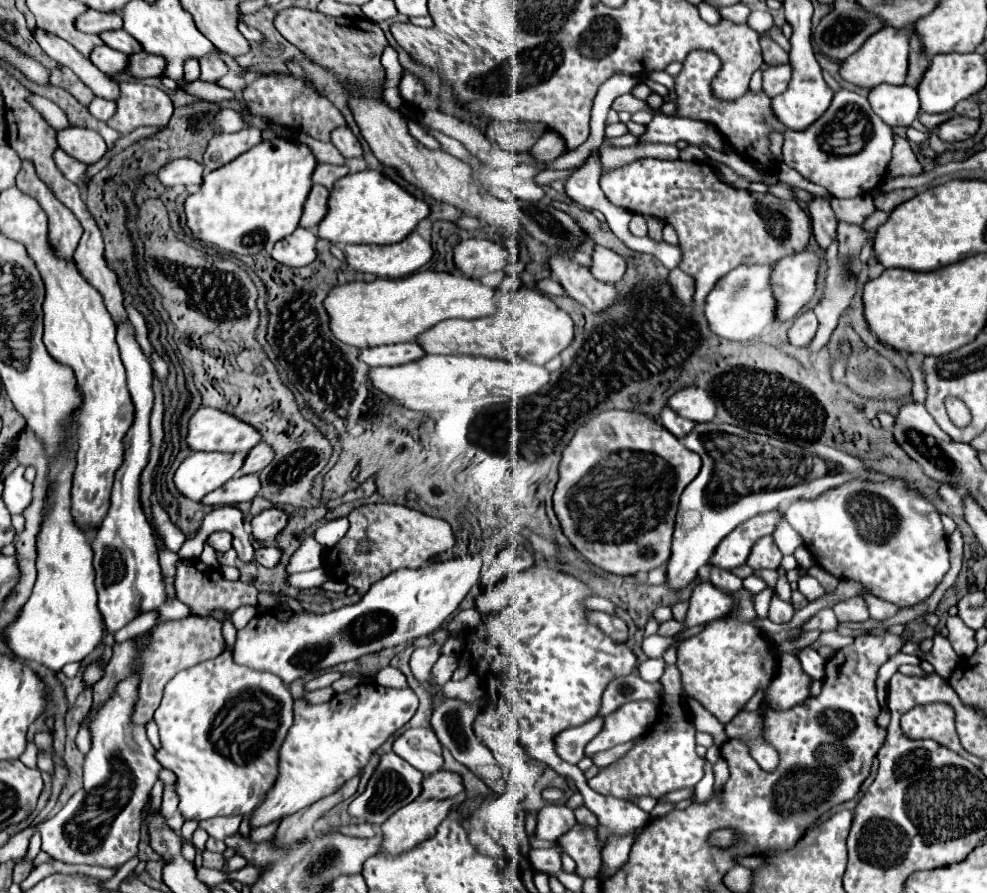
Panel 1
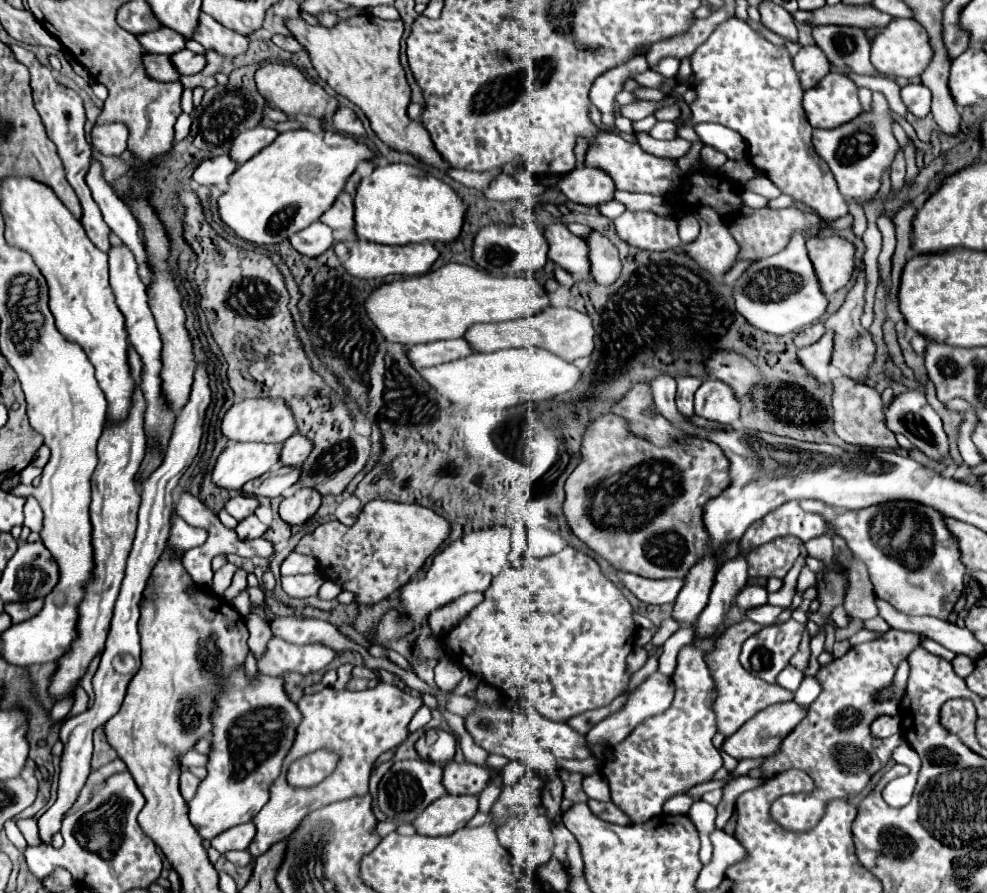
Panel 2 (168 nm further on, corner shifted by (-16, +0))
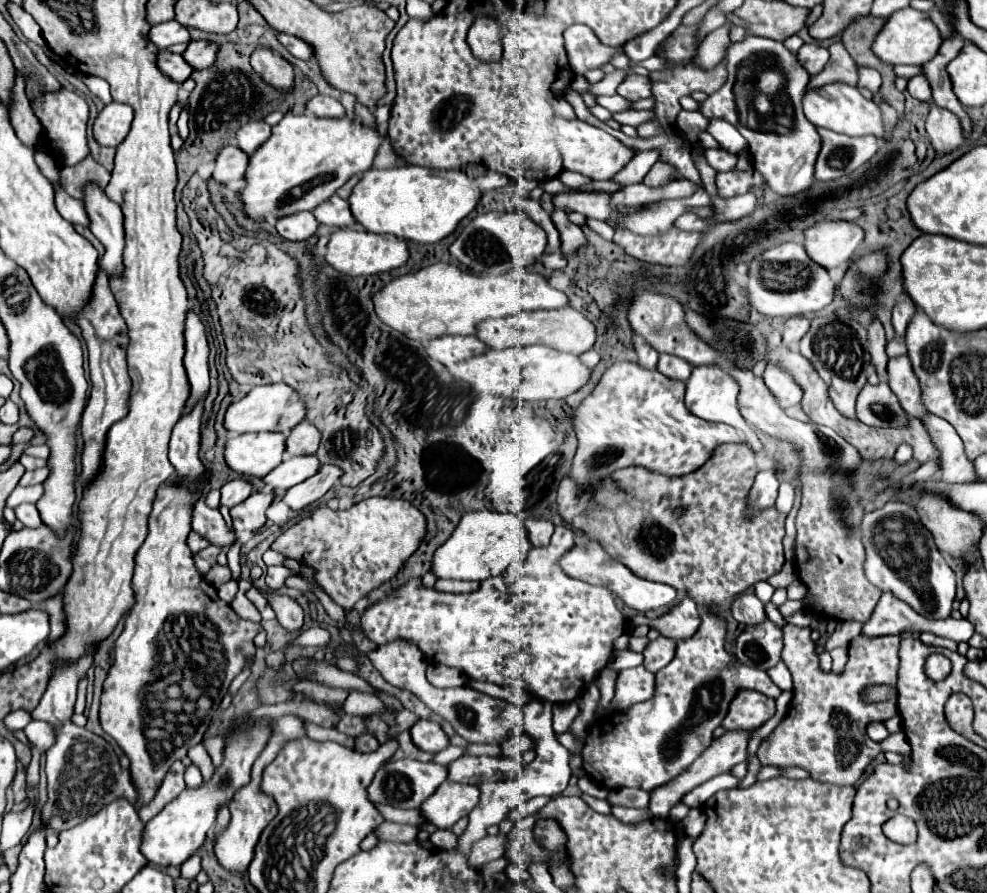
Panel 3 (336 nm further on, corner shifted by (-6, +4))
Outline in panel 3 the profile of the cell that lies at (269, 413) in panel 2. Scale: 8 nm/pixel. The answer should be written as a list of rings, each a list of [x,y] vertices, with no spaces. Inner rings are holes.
[[[272,384],[272,386],[254,386],[244,398],[232,402],[226,410],[224,428],[236,434],[246,432],[282,432],[288,434],[298,422],[304,420],[306,408],[298,400],[298,394],[286,384]]]

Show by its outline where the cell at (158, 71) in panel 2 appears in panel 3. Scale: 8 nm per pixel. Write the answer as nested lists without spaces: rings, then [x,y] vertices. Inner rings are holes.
[[[160,50],[158,52],[158,58],[156,58],[156,64],[158,68],[168,76],[172,78],[174,82],[182,84],[186,78],[190,78],[190,74],[194,72],[180,54],[172,54],[170,50]]]

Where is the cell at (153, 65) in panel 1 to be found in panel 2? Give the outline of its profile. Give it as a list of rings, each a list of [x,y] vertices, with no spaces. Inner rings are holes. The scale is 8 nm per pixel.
[[[182,50],[182,52],[176,52],[172,56],[172,62],[174,62],[174,66],[178,68],[180,74],[198,74],[206,66],[206,56],[194,54],[190,50]]]

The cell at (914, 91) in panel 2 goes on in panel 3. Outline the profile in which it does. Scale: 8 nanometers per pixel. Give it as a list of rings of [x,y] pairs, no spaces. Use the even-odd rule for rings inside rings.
[[[914,76],[908,80],[908,88],[910,96],[914,96],[916,100],[922,102],[930,102],[932,100],[932,92],[930,92],[930,84],[926,84],[926,80],[922,80],[922,76]]]

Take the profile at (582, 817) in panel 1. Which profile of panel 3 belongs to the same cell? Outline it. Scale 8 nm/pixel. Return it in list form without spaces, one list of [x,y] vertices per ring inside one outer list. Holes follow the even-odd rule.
[[[582,794],[582,800],[592,808],[592,810],[596,810],[598,814],[610,814],[610,804],[606,804],[606,800],[598,800],[598,798],[592,798],[592,796],[588,796],[588,794]]]

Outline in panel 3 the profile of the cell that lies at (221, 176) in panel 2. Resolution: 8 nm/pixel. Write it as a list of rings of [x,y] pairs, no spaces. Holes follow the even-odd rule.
[[[226,146],[218,152],[214,164],[216,168],[212,172],[212,178],[233,191],[236,186],[236,192],[239,192],[242,189],[240,180],[248,164],[248,154],[244,154],[238,146]]]

